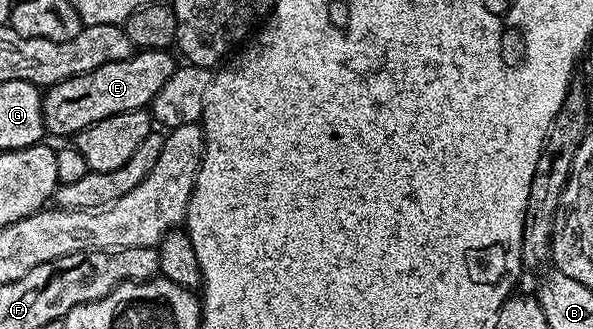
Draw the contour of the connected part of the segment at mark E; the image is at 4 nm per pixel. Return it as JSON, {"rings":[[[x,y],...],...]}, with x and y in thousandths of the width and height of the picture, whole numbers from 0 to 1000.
{"rings":[[[233,152],[216,182],[175,195],[147,225],[101,243],[71,289],[71,350],[78,407],[116,422],[162,365],[202,353],[202,340],[245,334],[258,310],[263,280],[283,255],[283,231],[297,210],[295,167],[287,152]]]}

